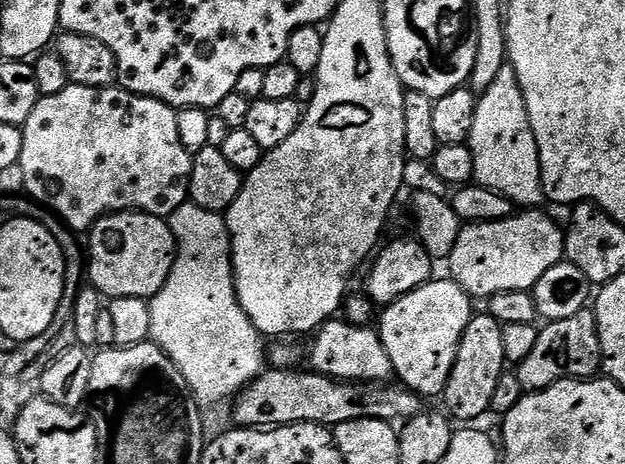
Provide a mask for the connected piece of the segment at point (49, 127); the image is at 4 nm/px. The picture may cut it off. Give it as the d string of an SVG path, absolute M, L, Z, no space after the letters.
M69 84L61 92L40 97L39 102L29 112L29 120L24 124L23 143L21 144L21 160L18 166L21 172L25 172L24 191L32 194L43 206L48 206L55 214L60 214L75 230L90 231L91 227L100 218L108 214L120 212L138 212L141 214L152 214L155 218L166 219L174 214L177 208L181 208L188 201L189 180L191 179L191 163L193 161L192 151L181 144L181 136L177 133L177 110L174 106L166 106L161 100L147 98L144 94L130 94L129 91L115 86L103 88L89 88L88 86L76 86Z

